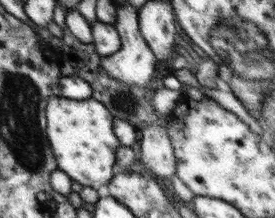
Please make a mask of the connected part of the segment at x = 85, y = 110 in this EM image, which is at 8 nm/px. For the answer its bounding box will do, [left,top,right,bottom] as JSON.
[46,96,120,197]

